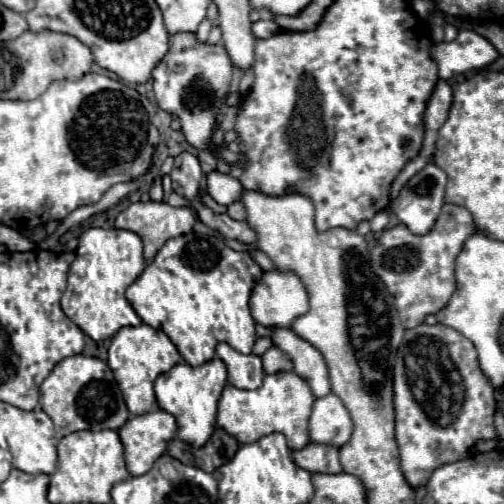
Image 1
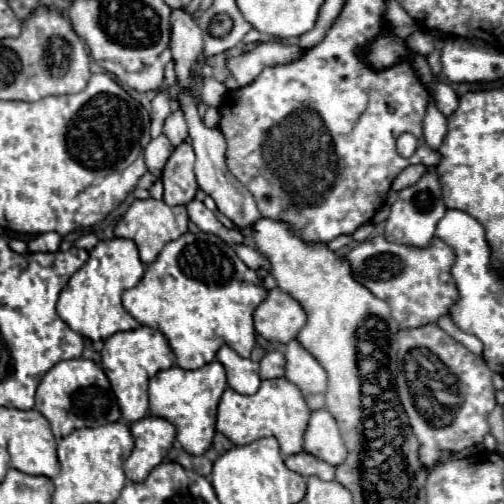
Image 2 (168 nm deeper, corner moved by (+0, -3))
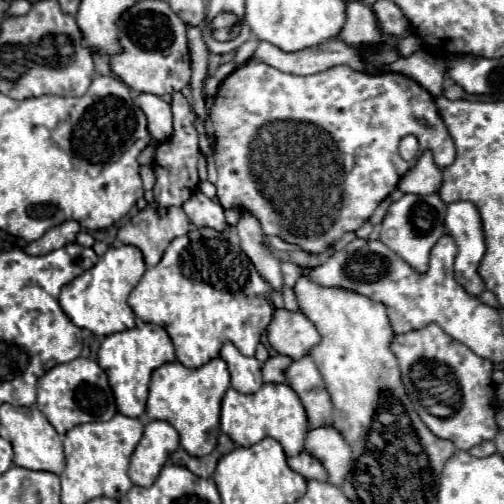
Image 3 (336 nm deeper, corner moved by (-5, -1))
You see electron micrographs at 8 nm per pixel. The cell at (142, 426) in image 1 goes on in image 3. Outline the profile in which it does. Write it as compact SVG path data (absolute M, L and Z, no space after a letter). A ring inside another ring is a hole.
M164 420L146 422L144 436L130 458L130 480L138 486L150 486L176 448L178 432L172 424Z

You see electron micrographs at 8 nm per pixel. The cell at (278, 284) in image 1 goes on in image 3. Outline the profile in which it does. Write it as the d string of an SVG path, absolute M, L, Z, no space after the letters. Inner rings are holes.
M276 308L266 328L266 336L278 354L288 354L292 360L302 358L320 342L320 334L312 320L302 312Z

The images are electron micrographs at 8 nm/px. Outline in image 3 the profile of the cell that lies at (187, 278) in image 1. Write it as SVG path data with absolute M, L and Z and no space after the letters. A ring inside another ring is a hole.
M198 228L170 242L162 260L144 272L142 280L128 296L128 306L140 320L168 330L180 364L186 368L200 368L220 354L224 342L232 342L244 356L254 356L260 336L272 320L274 304L264 294L248 294L248 290L272 290L272 286L256 272L236 238L212 228Z

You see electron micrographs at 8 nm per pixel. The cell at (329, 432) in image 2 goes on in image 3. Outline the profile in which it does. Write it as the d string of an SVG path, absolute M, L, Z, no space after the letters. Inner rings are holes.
M320 426L308 432L306 452L324 462L328 470L328 482L340 486L346 474L352 470L352 448L334 426Z

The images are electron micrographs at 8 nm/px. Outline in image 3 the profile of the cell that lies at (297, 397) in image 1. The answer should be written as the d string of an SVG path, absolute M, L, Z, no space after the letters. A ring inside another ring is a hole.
M264 384L254 394L240 394L238 390L230 388L222 400L220 428L240 446L252 446L266 436L276 438L282 444L286 456L292 456L304 450L308 418L298 394L288 384Z

